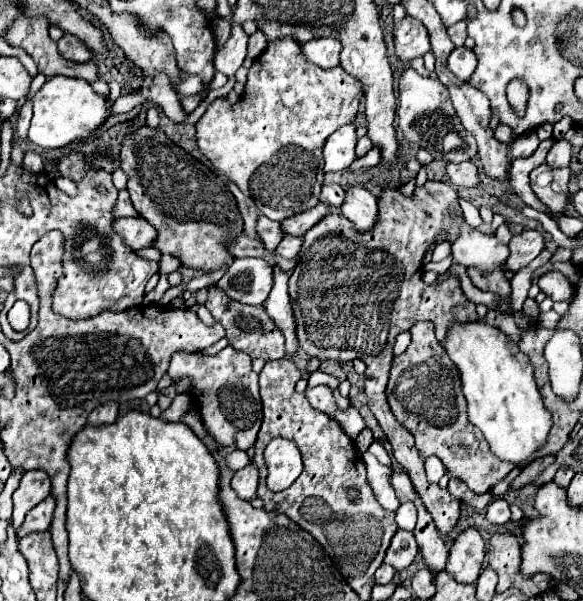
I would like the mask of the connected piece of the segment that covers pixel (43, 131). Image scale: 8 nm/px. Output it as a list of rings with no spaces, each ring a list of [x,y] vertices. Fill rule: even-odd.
[[[54,76],[34,96],[34,116],[28,130],[28,140],[42,148],[60,148],[68,142],[86,138],[108,118],[108,104],[102,96],[94,94],[92,86],[82,78]]]

